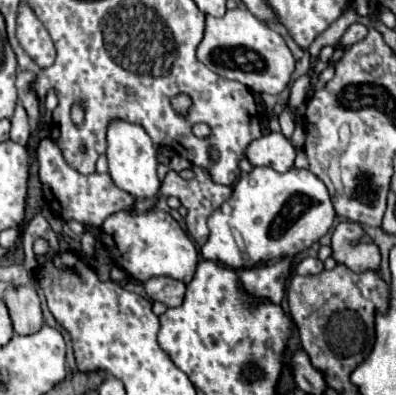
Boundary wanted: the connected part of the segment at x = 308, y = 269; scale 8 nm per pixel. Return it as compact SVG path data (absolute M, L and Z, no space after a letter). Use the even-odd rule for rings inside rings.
M305 257L297 267L295 273L297 275L315 275L323 271L323 261L319 261L317 257Z

